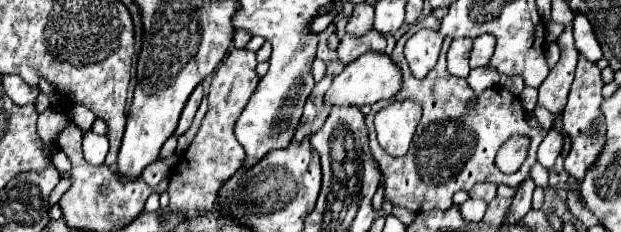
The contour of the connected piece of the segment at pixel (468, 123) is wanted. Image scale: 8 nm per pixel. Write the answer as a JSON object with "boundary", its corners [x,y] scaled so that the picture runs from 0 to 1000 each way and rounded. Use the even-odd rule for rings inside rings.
{"boundary":[[[676,95],[660,112],[660,129],[638,181],[634,224],[628,233],[638,259],[638,276],[647,293],[647,319],[651,319],[651,362],[638,422],[641,431],[660,422],[680,457],[680,517],[676,517],[676,552],[670,560],[670,586],[663,603],[663,647],[647,681],[631,681],[625,655],[618,655],[612,638],[612,621],[605,603],[605,569],[602,569],[602,500],[612,466],[622,457],[622,440],[609,440],[605,457],[599,457],[596,491],[589,500],[589,552],[596,578],[596,647],[599,647],[599,672],[605,681],[605,698],[612,707],[618,767],[618,858],[625,862],[631,888],[657,897],[663,914],[680,914],[680,905],[696,905],[696,897],[721,905],[728,888],[731,828],[757,819],[767,784],[795,784],[795,793],[815,793],[821,810],[831,810],[837,784],[853,767],[853,733],[863,698],[866,621],[873,612],[879,569],[866,569],[863,552],[850,543],[847,483],[844,483],[837,431],[808,371],[779,388],[776,414],[770,422],[767,474],[750,491],[750,431],[757,431],[763,414],[763,397],[747,336],[734,336],[718,302],[718,224],[721,224],[728,164],[715,164],[702,293],[696,310],[689,310],[686,336],[670,345],[657,293],[647,207],[651,207],[651,181],[676,121],[680,121]],[[831,578],[857,595],[850,672],[831,750],[812,750],[799,716],[795,681],[799,681],[805,629]]]}

